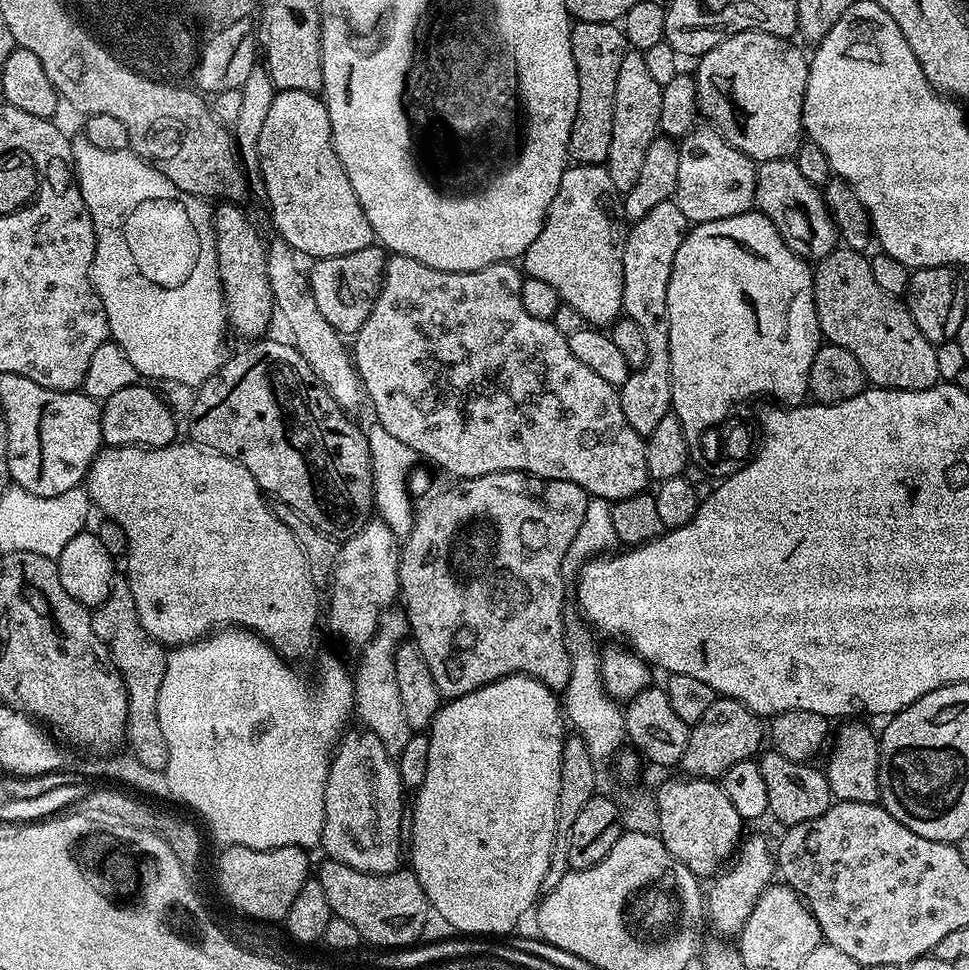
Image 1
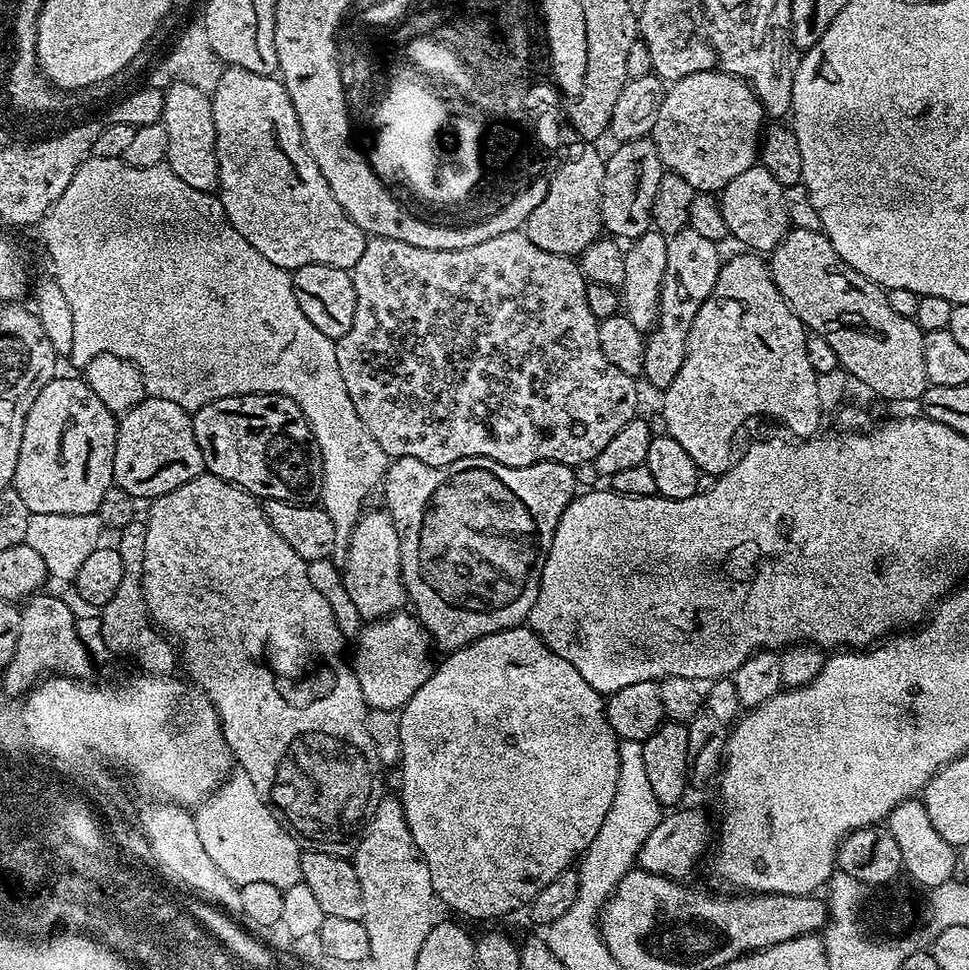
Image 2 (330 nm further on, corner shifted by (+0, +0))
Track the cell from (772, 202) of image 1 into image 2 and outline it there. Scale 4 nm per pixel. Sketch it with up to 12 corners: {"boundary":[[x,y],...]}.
{"boundary":[[760,163],[718,193],[729,237],[770,254],[790,225]]}

